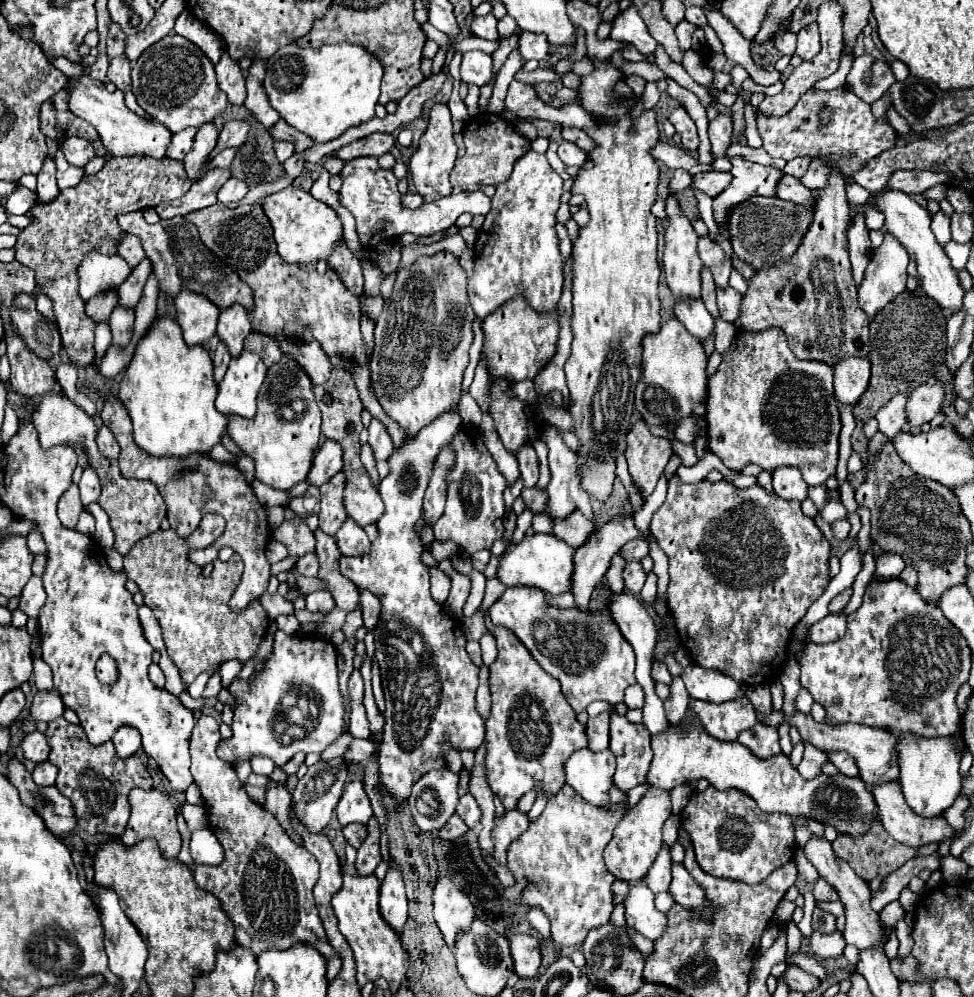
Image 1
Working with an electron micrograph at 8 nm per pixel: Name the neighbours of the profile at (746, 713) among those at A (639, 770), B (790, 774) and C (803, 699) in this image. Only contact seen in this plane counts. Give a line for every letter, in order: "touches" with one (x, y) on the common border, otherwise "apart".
A: apart
B: touches (706, 728)
C: apart

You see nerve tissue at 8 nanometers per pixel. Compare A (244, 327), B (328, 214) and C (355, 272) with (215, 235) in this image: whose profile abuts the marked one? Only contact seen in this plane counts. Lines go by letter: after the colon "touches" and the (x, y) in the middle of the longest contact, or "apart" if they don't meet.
A: touches (249, 320)
B: touches (276, 244)
C: touches (344, 282)

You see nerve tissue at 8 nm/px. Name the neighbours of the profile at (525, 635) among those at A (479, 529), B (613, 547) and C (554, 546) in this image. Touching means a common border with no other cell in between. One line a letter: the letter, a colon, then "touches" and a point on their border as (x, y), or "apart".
A: apart
B: touches (580, 611)
C: touches (527, 585)

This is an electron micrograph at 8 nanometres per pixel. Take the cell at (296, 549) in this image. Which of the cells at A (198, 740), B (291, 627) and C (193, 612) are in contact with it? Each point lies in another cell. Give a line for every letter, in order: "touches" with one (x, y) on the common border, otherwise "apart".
A: apart
B: apart
C: apart

